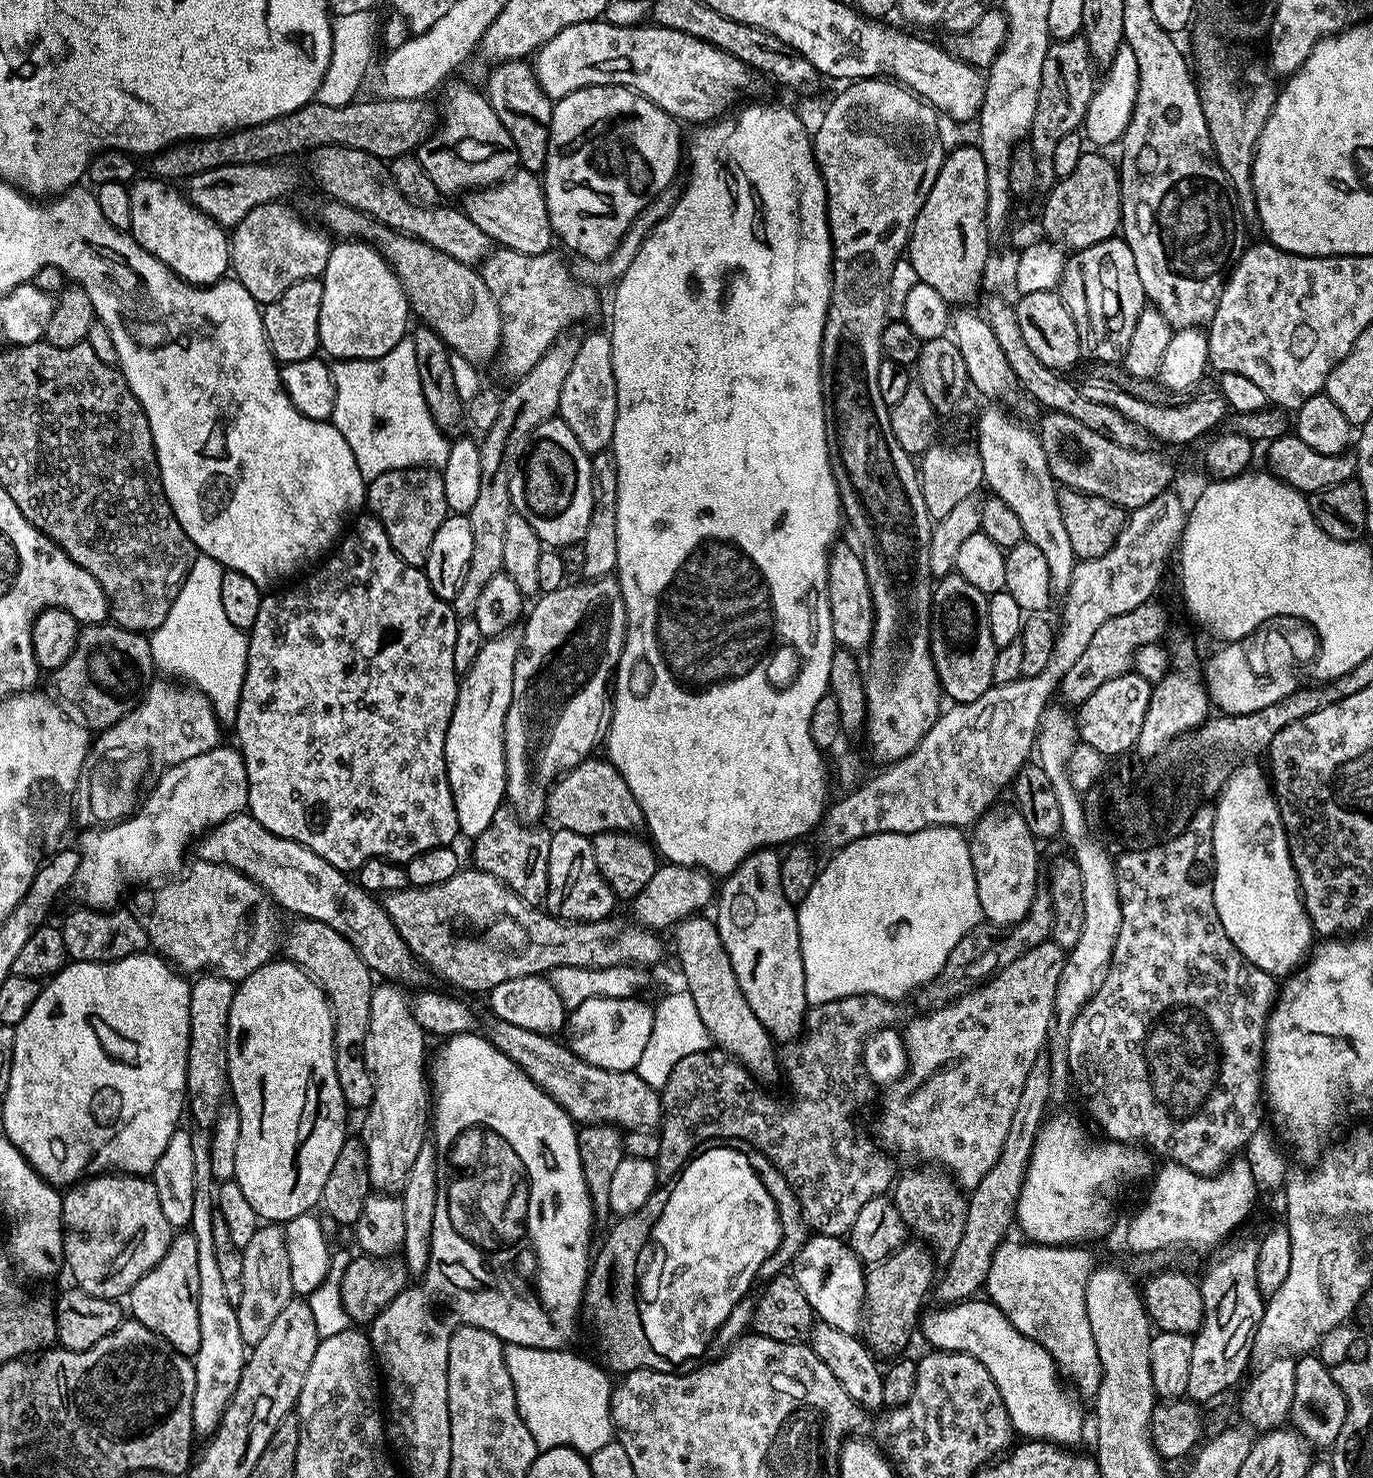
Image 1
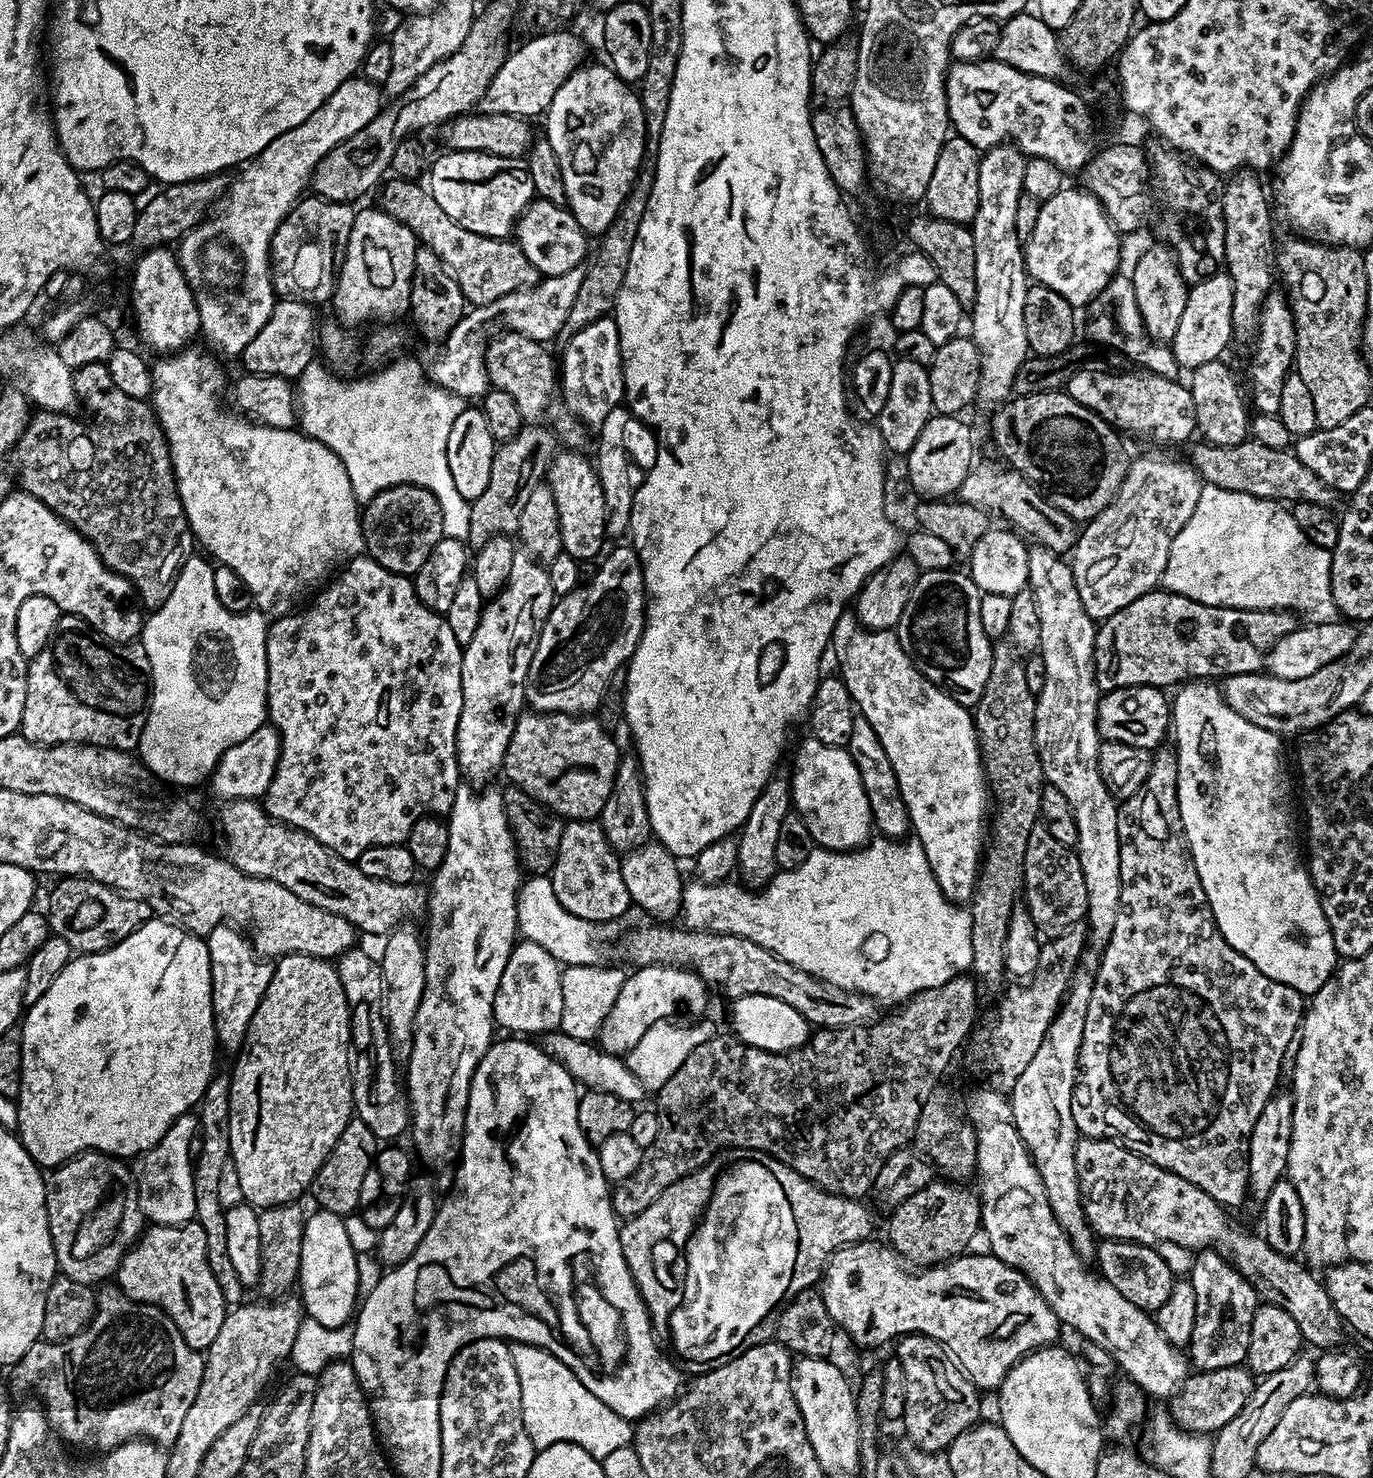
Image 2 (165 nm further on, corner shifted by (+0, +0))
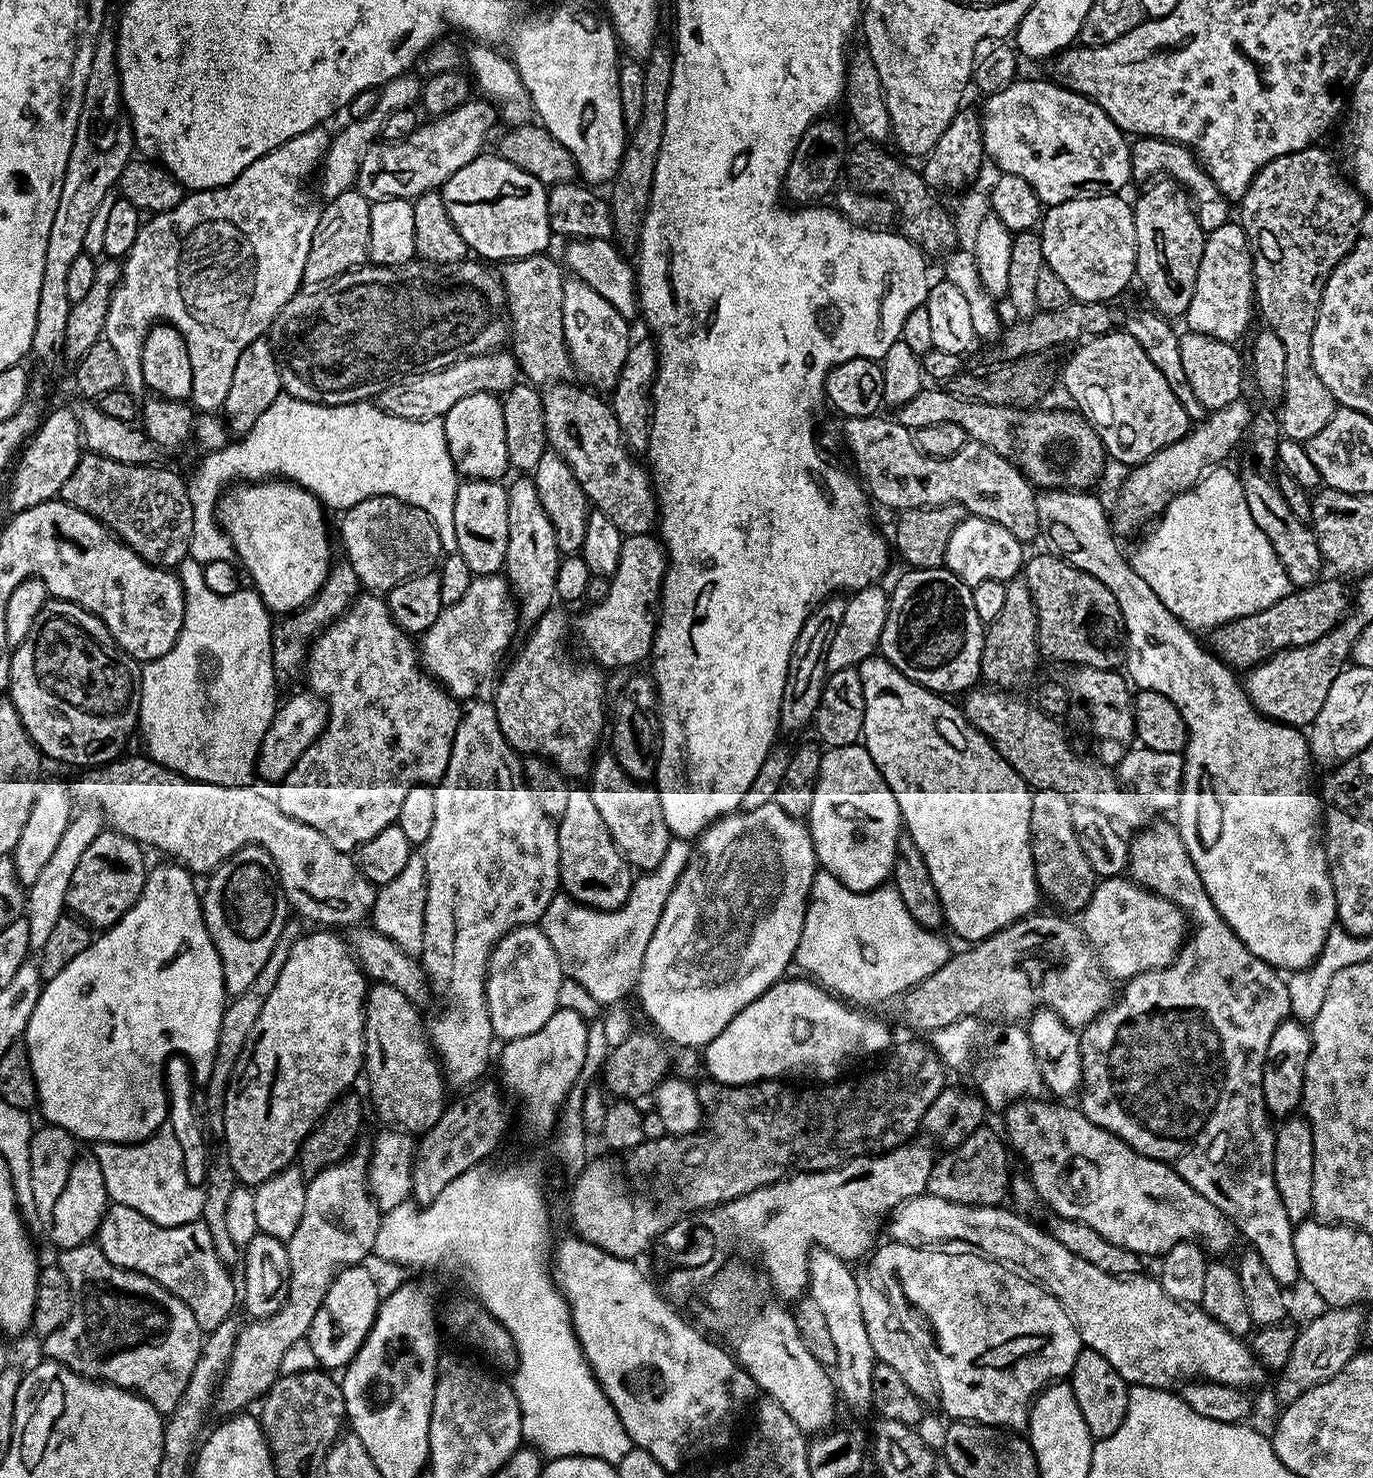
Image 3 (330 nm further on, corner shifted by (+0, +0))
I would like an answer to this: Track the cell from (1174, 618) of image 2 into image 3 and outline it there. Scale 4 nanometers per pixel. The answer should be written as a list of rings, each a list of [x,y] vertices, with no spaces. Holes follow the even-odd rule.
[[[1321,578],[1307,588],[1288,591],[1281,600],[1266,606],[1266,610],[1258,610],[1211,629],[1211,651],[1233,670],[1251,670],[1282,650],[1318,642],[1326,633],[1339,628],[1340,621],[1350,611],[1350,592],[1344,589],[1345,581],[1340,580]]]

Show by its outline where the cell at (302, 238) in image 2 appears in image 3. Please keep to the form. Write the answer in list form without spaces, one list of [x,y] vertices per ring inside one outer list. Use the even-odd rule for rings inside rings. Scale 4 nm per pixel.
[[[358,190],[340,194],[323,205],[310,246],[310,258],[306,260],[305,285],[323,286],[342,273],[361,267],[369,259],[371,214],[372,204]]]

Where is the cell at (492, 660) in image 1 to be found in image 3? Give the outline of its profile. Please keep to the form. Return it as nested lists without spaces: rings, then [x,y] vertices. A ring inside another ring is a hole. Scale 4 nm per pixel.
[[[516,478],[508,489],[508,541],[506,542],[506,558],[503,575],[508,587],[518,601],[518,612],[528,622],[540,619],[542,613],[553,607],[556,591],[554,578],[558,574],[558,566],[562,554],[558,550],[558,542],[554,542],[554,526],[550,526],[550,518],[546,518],[546,510],[542,510],[542,502],[538,502],[538,490],[531,478]]]

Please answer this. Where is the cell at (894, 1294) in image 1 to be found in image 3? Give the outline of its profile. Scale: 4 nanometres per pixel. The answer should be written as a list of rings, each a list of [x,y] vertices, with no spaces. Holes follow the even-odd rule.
[[[981,1126],[974,1130],[974,1134],[970,1134],[970,1138],[966,1138],[966,1142],[940,1154],[944,1156],[935,1157],[928,1179],[927,1195],[946,1198],[959,1204],[1000,1206],[1005,1203],[1010,1192],[1010,1175],[1008,1176],[1010,1152],[1001,1133],[999,1131],[996,1133],[994,1129],[988,1127]]]

